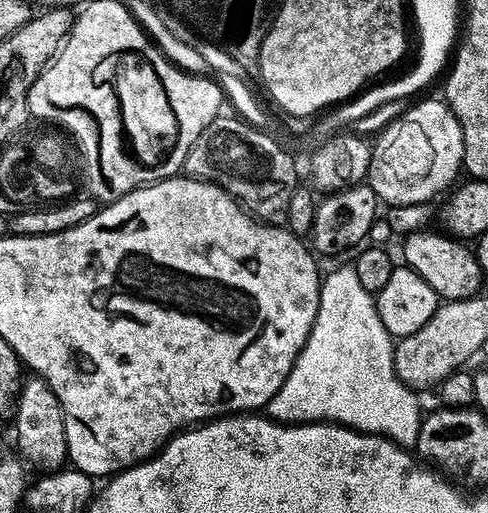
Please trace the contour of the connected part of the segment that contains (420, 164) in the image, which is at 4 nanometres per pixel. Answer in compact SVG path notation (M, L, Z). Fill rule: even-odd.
M443 99L424 100L413 107L411 105L401 116L381 129L376 139L377 142L372 146L372 163L366 182L374 190L377 199L381 203L388 203L389 207L408 208L411 205L427 205L426 202L440 192L446 189L449 191L455 185L454 180L459 172L463 171L465 136L462 134L457 116Z

